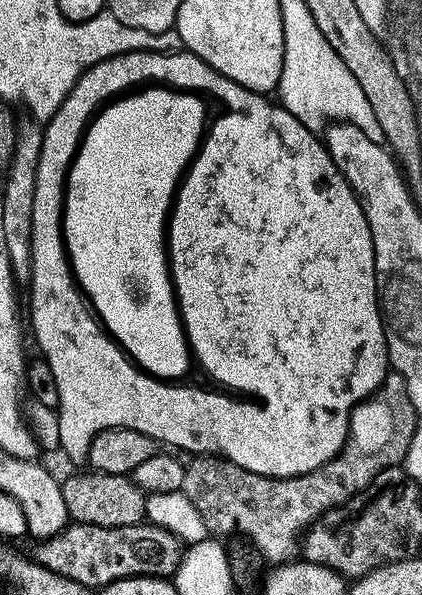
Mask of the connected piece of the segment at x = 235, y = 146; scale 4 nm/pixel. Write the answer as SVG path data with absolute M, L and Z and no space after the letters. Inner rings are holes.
M186 50L126 52L102 60L83 72L65 102L61 102L51 119L46 121L41 162L37 162L37 188L33 190L31 222L43 228L43 236L55 228L55 216L59 216L59 188L63 188L63 168L67 168L67 156L71 156L71 148L75 148L75 136L79 136L79 120L83 120L83 116L87 116L87 112L91 112L91 108L103 100L103 96L111 96L111 92L119 92L119 88L135 84L135 80L171 80L171 84L187 84L187 88L211 88L211 92L219 92L219 96L227 100L227 108L231 108L231 112L227 112L227 116L219 120L219 128L211 132L211 140L207 140L207 148L203 148L203 156L199 156L199 164L195 164L195 172L191 172L191 180L187 180L183 196L179 196L179 212L175 212L175 232L171 232L171 244L175 244L175 280L179 280L179 296L183 296L183 312L187 312L187 320L87 320L87 312L83 312L83 304L79 304L79 296L75 296L75 288L71 288L71 280L67 280L63 248L31 248L31 328L43 351L40 352L42 359L49 362L49 370L53 370L53 379L57 381L59 444L73 463L82 465L87 459L93 438L100 430L132 428L161 440L163 436L165 443L172 444L167 446L180 448L175 449L180 453L221 456L253 474L277 477L309 474L327 464L343 449L351 425L351 411L368 396L374 396L379 383L389 371L385 330L379 310L379 290L375 285L373 238L370 237L369 223L365 220L354 190L327 153L324 141L293 114L289 114L282 103L274 99L271 101L264 93L249 90L217 74L217 70ZM187 300L219 300L219 320L215 320L215 316L199 316L199 308L203 308L203 304L187 304Z

